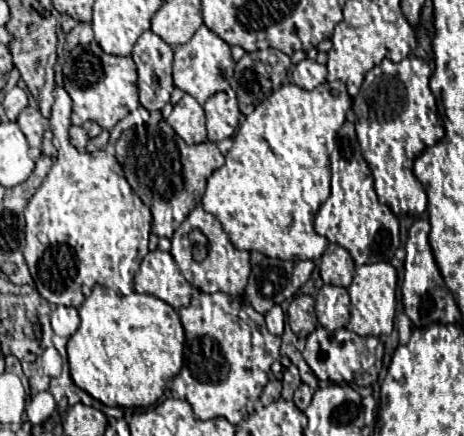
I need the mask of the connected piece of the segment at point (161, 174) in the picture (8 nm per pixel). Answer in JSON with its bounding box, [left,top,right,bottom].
[115,121,225,237]

